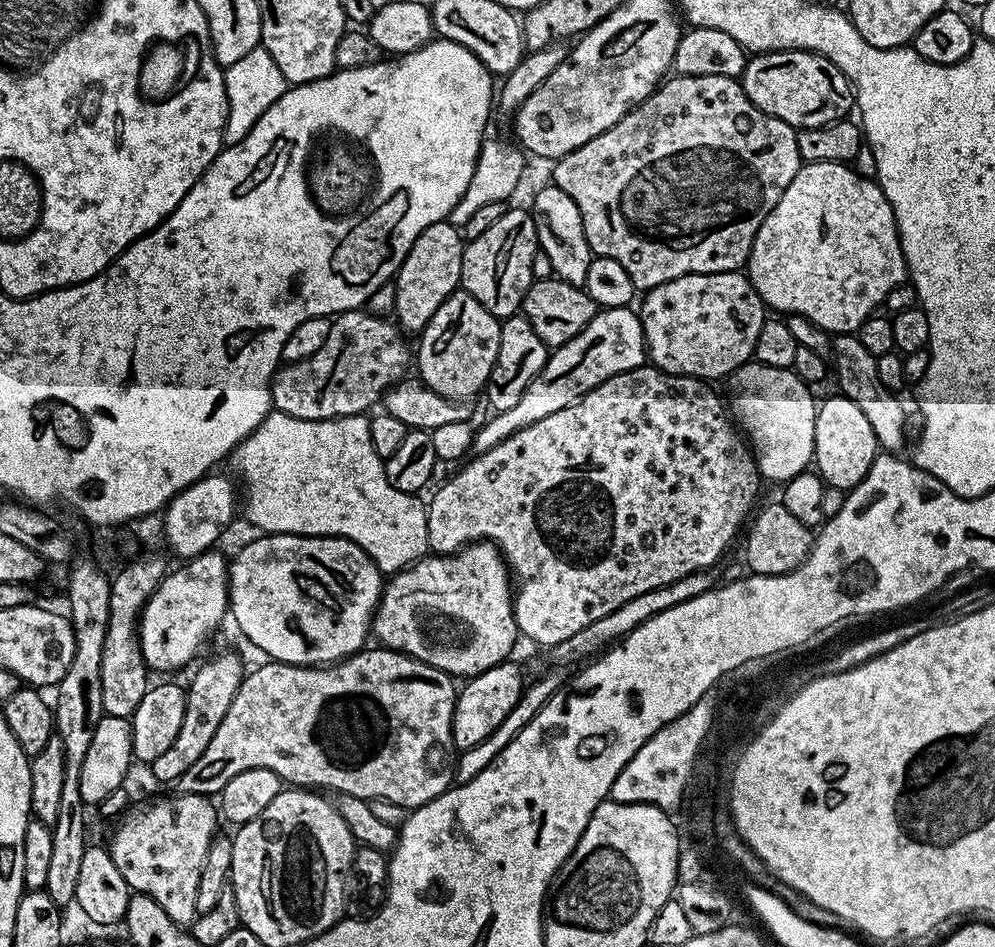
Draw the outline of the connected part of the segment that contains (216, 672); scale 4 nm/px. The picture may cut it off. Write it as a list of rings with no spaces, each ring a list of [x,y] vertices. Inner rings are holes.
[[[224,652],[213,660],[208,660],[192,676],[192,689],[186,692],[186,714],[182,718],[182,730],[178,730],[178,738],[174,738],[170,750],[158,754],[158,758],[150,761],[152,776],[156,780],[175,782],[210,746],[210,738],[214,738],[214,730],[218,730],[218,722],[226,716],[230,702],[234,702],[234,694],[238,694],[238,686],[244,681],[246,667],[232,652]]]

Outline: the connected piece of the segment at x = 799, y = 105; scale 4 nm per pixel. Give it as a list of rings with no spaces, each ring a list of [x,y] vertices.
[[[794,48],[782,52],[761,52],[753,55],[744,67],[742,77],[744,92],[766,114],[774,118],[782,118],[791,128],[801,130],[817,128],[823,124],[832,124],[835,120],[843,120],[854,108],[854,89],[852,83],[842,74],[834,62],[816,52],[806,52],[803,48]]]

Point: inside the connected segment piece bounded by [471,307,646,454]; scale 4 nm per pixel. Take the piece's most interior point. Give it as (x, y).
(613, 342)

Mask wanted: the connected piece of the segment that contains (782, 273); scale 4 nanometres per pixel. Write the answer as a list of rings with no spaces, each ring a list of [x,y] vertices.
[[[834,162],[805,163],[798,170],[798,174],[794,174],[794,182],[790,182],[790,186],[786,186],[782,198],[778,198],[774,210],[770,210],[770,214],[766,214],[762,226],[758,226],[758,234],[754,238],[752,249],[748,255],[746,275],[765,305],[771,311],[772,308],[776,311],[773,313],[810,318],[810,322],[822,326],[829,334],[855,333],[862,326],[862,322],[866,322],[869,316],[873,315],[883,305],[884,299],[890,294],[890,290],[894,290],[906,280],[906,265],[904,251],[900,245],[900,232],[896,229],[894,210],[890,206],[886,194],[880,189],[879,183],[875,179],[859,176],[855,167],[848,164],[835,164]]]

